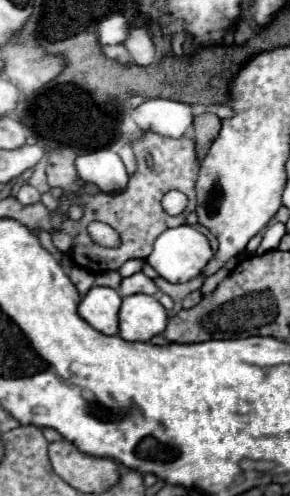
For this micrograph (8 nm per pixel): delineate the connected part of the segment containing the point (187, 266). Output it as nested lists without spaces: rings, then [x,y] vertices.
[[[180,225],[180,227],[174,227],[174,229],[166,229],[154,241],[154,251],[150,253],[150,257],[146,261],[166,281],[170,281],[170,283],[186,283],[186,281],[198,277],[212,257],[214,257],[214,253],[210,249],[208,239],[198,229],[194,229],[192,225]]]

